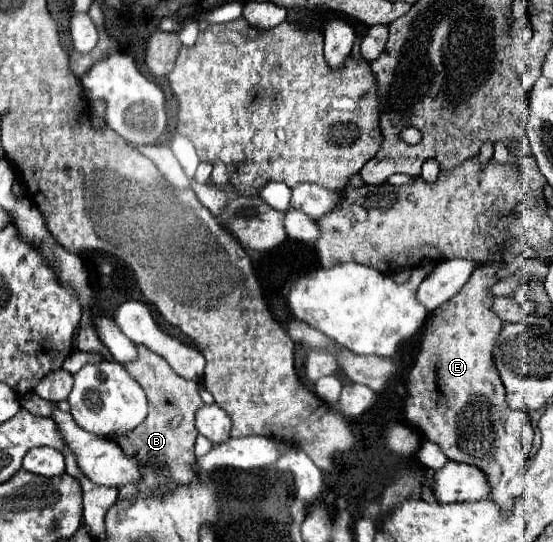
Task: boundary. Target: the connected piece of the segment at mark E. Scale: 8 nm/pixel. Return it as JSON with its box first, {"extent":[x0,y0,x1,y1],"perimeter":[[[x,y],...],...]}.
{"extent":[406,264,534,510],"perimeter":[[[482,264],[474,268],[474,274],[466,286],[454,298],[430,312],[420,344],[420,354],[408,376],[410,398],[406,404],[406,418],[418,430],[422,430],[428,440],[436,442],[450,460],[466,462],[484,470],[492,488],[490,500],[494,500],[500,508],[510,510],[518,492],[520,474],[530,458],[534,428],[524,412],[510,410],[510,406],[506,406],[506,390],[494,366],[494,346],[504,322],[494,314],[494,310],[490,310],[490,302],[496,298],[492,294],[492,286],[498,282],[498,272],[504,266],[506,264]]]}

